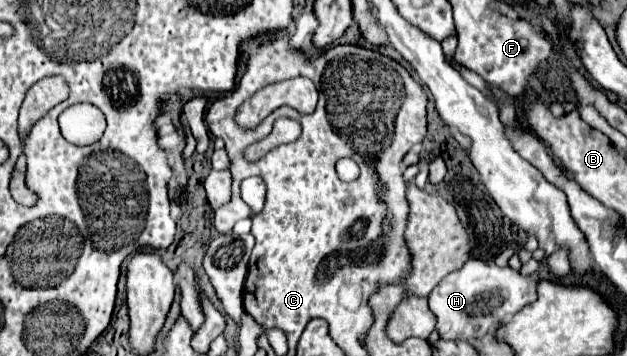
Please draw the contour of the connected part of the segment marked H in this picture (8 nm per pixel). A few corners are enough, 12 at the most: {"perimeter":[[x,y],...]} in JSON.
{"perimeter":[[469,260],[429,294],[437,332],[471,340],[537,298],[539,270]]}

